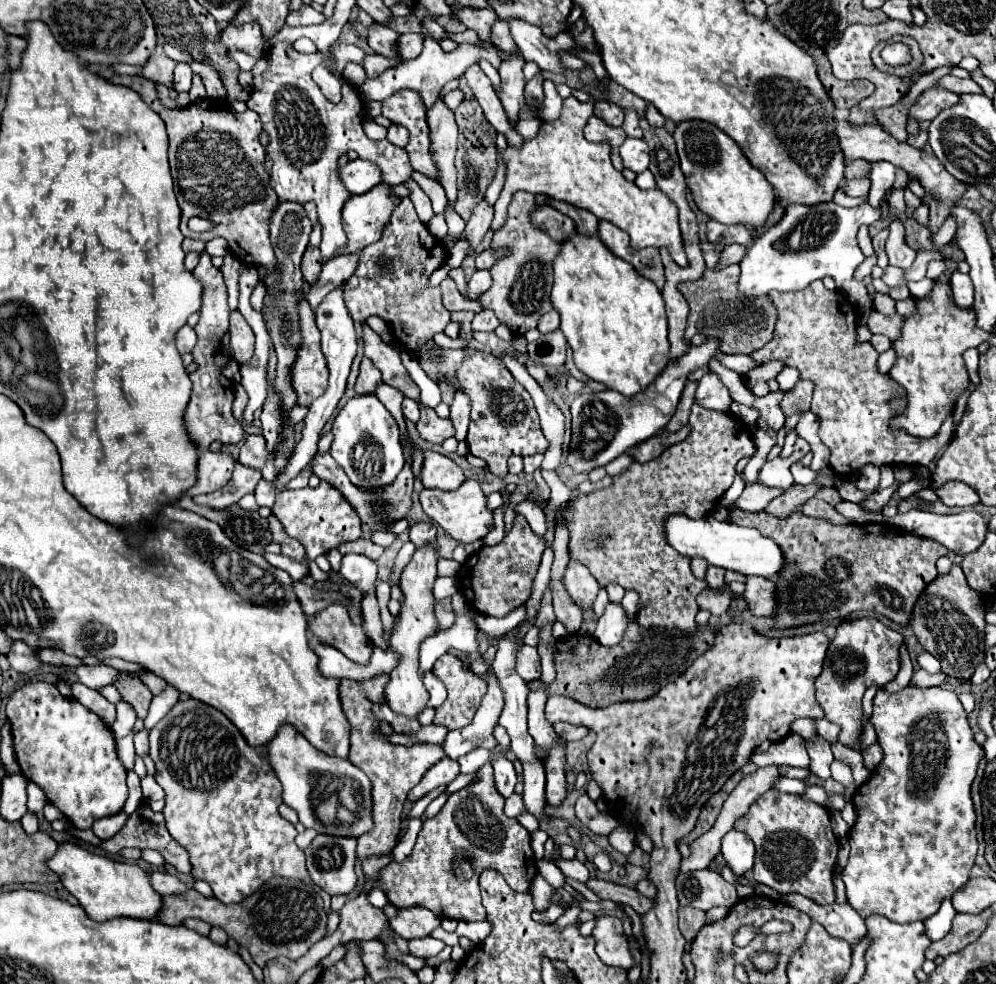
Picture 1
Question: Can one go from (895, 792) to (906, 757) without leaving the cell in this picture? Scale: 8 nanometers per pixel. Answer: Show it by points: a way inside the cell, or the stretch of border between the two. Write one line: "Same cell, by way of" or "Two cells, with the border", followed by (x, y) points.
Same cell, by way of (899, 788)

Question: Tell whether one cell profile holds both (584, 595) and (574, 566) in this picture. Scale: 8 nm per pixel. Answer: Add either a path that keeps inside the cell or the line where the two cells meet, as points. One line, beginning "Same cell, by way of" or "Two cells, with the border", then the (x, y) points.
Same cell, by way of (580, 579)

